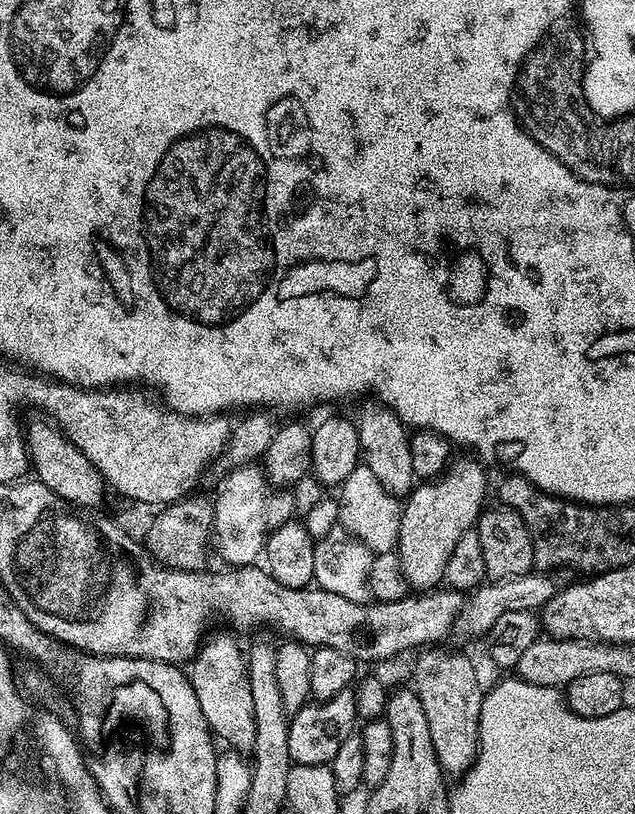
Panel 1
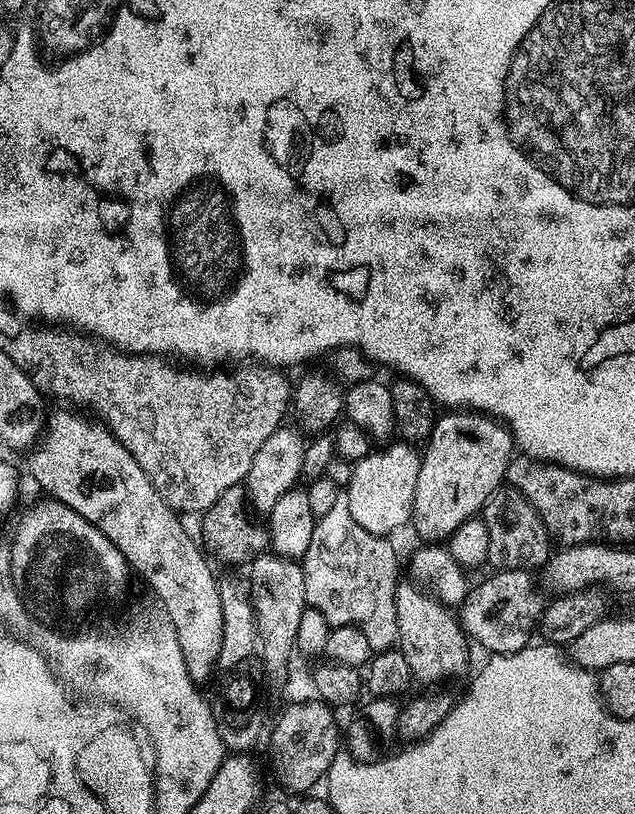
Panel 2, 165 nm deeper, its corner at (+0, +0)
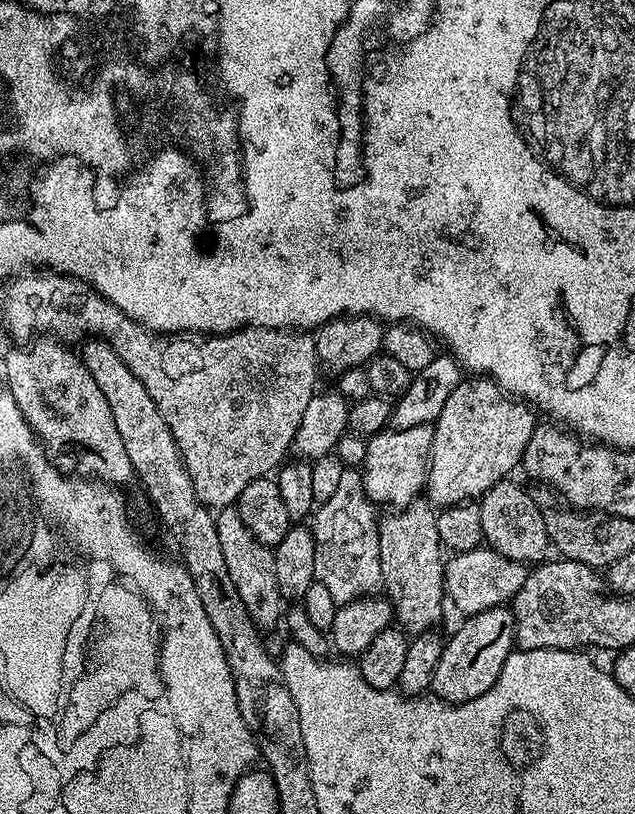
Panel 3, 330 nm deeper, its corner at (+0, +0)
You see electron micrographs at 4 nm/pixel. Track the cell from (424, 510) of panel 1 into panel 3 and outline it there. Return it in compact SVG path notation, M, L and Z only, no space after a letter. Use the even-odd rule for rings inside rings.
M464 378L460 381L459 386L446 400L446 404L442 407L442 412L438 414L435 423L431 425L432 429L432 454L428 458L428 482L426 485L426 499L429 504L437 509L448 508L452 504L463 504L465 502L475 501L484 495L486 490L490 490L490 486L494 486L500 480L511 477L512 471L521 467L520 459L526 450L526 442L530 442L530 434L534 434L538 423L538 416L529 405L525 404L523 399L513 398L508 393L503 392L499 386L494 383L491 378Z

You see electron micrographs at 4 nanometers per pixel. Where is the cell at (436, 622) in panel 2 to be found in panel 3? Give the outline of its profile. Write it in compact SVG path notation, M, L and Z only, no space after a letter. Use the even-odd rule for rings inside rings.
M420 498L379 521L382 588L388 591L386 599L392 606L395 623L408 634L433 631L444 616L444 604L446 608L446 556L438 538L436 513L427 499Z

